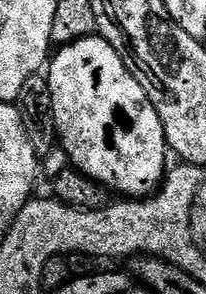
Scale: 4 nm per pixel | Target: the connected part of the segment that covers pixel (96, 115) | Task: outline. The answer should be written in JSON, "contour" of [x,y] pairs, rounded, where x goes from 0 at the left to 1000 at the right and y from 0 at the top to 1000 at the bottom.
{"contour":[[[481,122],[388,129],[369,143],[340,146],[330,156],[286,160],[286,167],[248,187],[243,207],[223,224],[223,262],[233,272],[233,296],[243,299],[252,391],[272,412],[282,483],[306,510],[330,520],[335,554],[345,554],[364,575],[393,578],[427,605],[461,612],[481,633],[519,633],[549,663],[597,667],[621,680],[655,680],[665,673],[714,673],[752,660],[777,639],[777,622],[796,612],[806,568],[820,561],[816,537],[825,541],[825,514],[816,503],[816,480],[796,469],[786,408],[767,395],[748,354],[728,354],[728,340],[709,327],[689,286],[670,286],[670,272],[650,272],[650,259],[621,241],[612,218],[573,190],[573,177],[558,163],[549,163],[510,129]]]}

